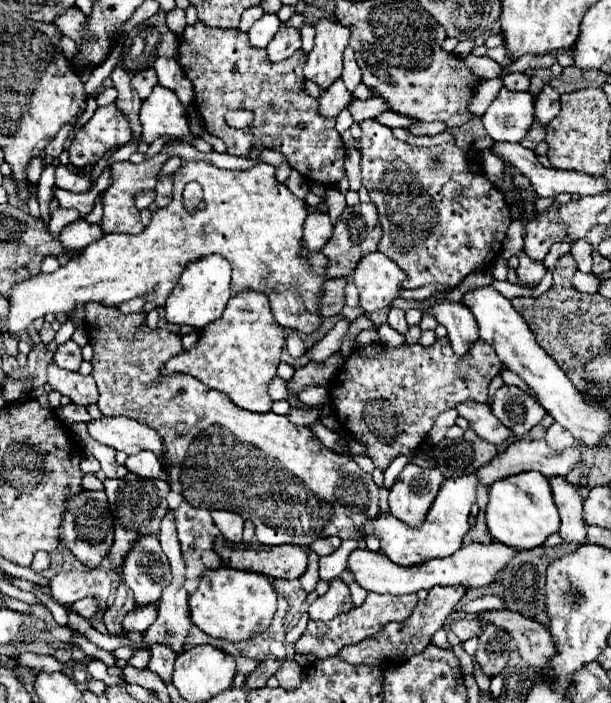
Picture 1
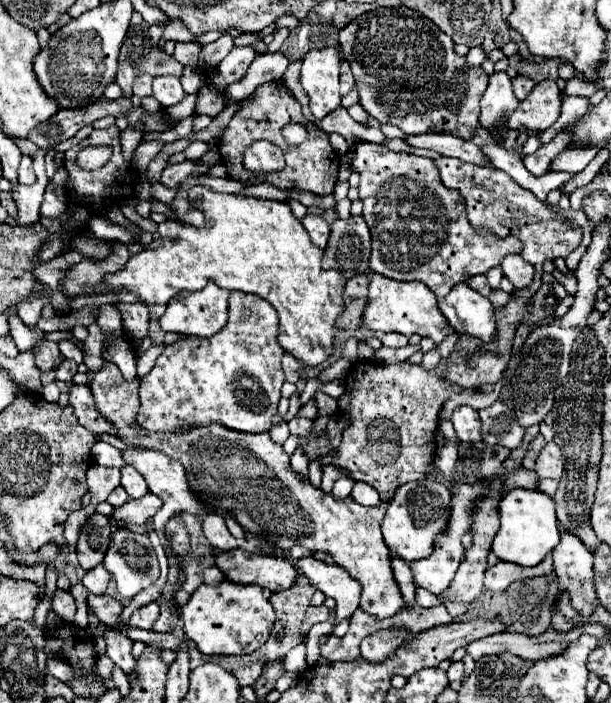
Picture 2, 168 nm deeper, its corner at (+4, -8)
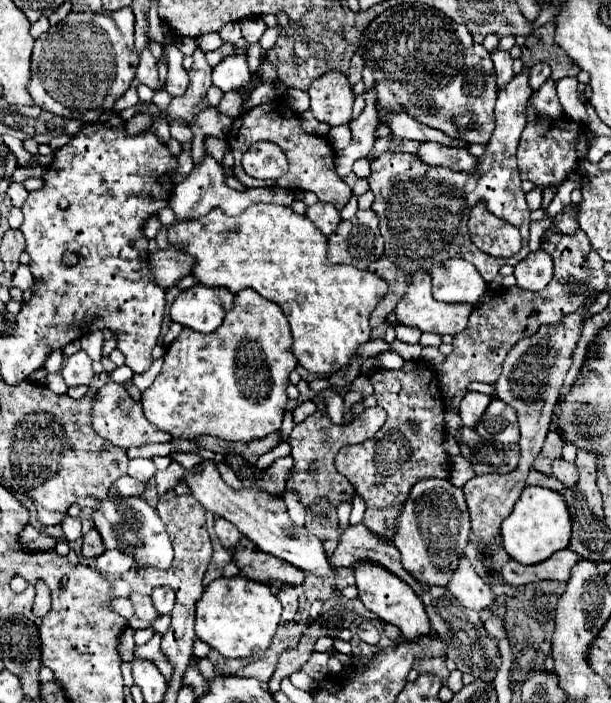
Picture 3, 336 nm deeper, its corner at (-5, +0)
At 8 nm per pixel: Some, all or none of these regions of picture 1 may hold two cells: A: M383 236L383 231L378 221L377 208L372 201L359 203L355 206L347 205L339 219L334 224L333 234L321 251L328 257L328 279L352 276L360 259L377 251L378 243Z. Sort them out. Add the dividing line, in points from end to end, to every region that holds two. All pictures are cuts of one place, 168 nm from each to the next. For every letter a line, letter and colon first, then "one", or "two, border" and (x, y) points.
A: one

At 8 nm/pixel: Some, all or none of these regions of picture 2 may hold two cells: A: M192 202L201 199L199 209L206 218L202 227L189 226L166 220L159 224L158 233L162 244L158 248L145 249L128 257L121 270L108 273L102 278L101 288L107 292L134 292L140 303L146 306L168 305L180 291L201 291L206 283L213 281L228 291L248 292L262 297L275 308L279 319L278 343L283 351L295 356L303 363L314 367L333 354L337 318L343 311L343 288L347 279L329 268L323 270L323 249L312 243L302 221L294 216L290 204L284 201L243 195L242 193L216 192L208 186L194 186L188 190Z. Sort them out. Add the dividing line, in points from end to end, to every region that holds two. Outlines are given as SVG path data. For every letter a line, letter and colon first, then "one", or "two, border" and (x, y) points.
A: one

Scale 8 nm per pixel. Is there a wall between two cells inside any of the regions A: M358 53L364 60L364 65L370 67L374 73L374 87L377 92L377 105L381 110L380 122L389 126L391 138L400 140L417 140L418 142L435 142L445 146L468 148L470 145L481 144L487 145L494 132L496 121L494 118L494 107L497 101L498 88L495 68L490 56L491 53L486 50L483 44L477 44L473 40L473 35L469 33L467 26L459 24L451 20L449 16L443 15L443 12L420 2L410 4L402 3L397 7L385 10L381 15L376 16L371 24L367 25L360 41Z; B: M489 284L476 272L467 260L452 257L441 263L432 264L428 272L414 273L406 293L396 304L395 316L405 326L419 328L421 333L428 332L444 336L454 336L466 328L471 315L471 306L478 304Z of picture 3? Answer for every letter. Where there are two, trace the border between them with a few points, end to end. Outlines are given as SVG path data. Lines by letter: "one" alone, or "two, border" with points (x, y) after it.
A: two, border (381, 112), (386, 109), (406, 111), (422, 123), (469, 145)
B: two, border (427, 272), (431, 281), (431, 294), (437, 300), (444, 302), (467, 302), (471, 305)

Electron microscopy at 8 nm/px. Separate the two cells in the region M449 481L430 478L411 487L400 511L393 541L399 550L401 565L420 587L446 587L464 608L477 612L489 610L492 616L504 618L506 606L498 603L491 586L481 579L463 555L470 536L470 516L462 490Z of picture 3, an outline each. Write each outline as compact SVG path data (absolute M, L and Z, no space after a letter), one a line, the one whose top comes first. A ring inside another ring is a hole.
M424 479L411 487L398 519L395 548L408 575L424 589L447 587L470 536L470 516L465 496L450 480Z
M467 557L459 559L458 567L452 572L451 581L446 589L464 608L477 612L489 610L492 616L505 617L506 606L498 603L498 597L493 595L491 586L475 572Z

